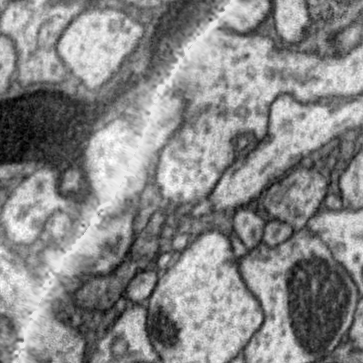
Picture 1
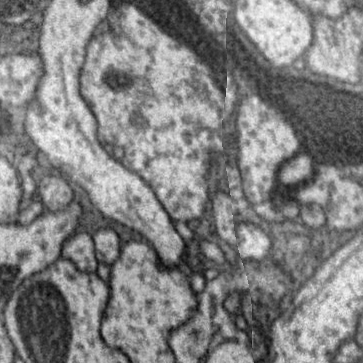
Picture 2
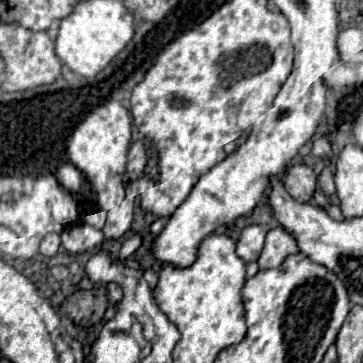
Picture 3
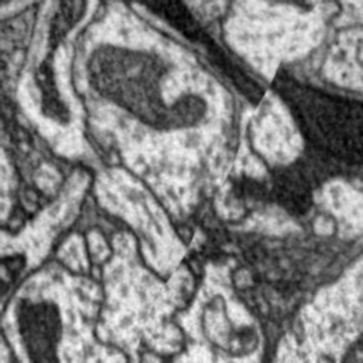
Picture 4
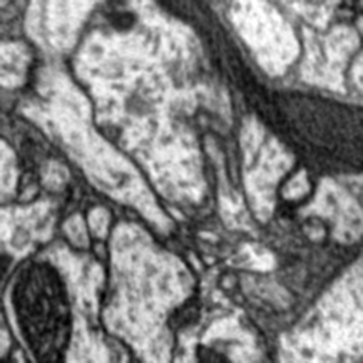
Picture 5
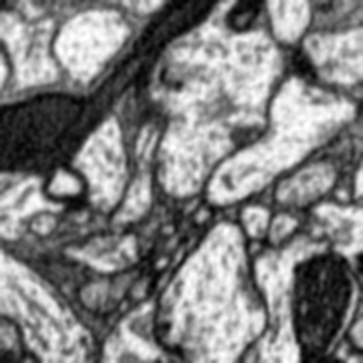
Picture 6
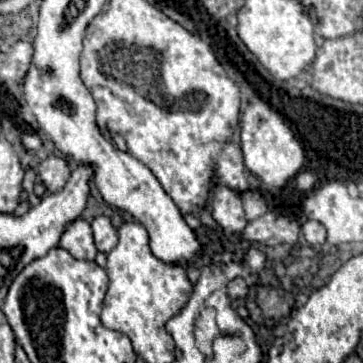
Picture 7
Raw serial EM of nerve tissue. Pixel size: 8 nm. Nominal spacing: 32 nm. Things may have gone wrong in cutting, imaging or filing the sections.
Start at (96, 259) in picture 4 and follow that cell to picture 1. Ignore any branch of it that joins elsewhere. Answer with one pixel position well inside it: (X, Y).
(248, 227)

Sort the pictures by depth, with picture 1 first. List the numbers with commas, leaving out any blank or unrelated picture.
1, 6, 5, 2, 3, 7, 4

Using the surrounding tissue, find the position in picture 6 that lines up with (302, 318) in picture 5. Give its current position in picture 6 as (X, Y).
(74, 315)

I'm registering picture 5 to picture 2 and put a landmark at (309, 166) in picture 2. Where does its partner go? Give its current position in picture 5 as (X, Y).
(309, 180)

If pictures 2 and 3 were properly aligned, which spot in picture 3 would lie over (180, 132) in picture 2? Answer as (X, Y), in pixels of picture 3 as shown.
(189, 114)

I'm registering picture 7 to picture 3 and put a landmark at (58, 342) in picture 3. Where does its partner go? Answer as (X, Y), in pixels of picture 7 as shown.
(296, 338)

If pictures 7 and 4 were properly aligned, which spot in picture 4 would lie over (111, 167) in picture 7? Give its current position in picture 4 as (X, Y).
(104, 177)

